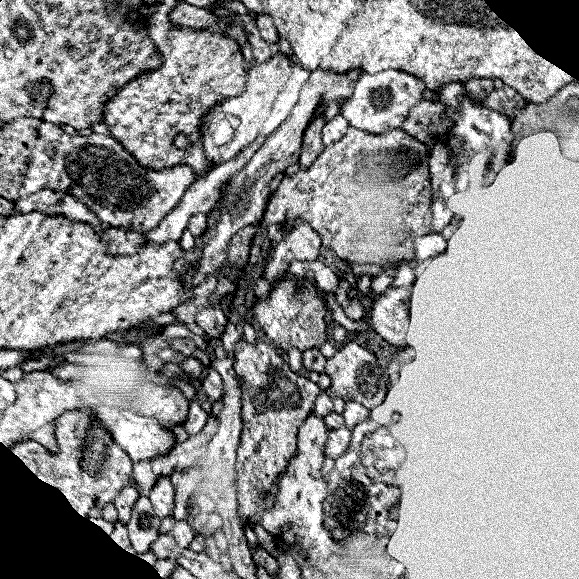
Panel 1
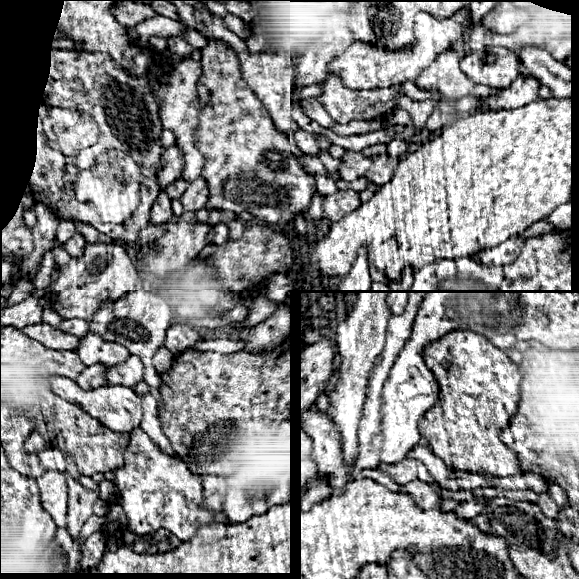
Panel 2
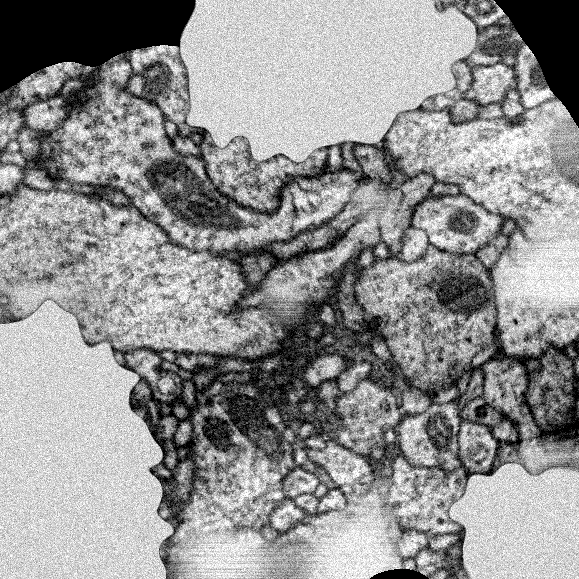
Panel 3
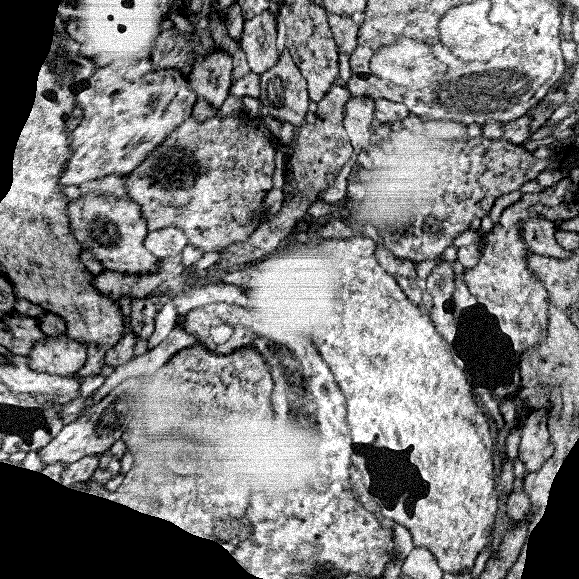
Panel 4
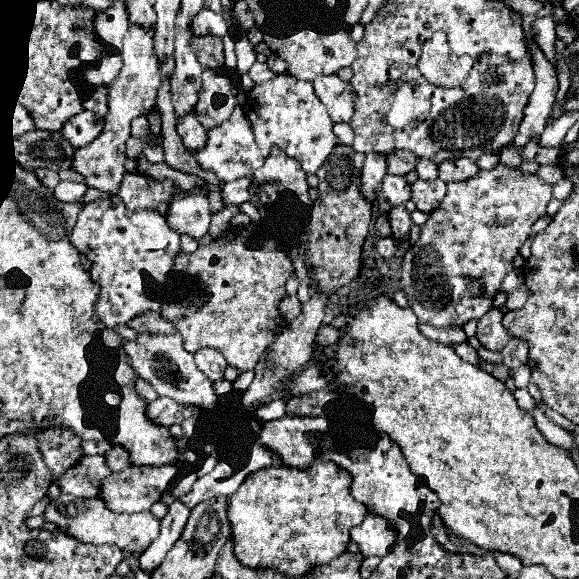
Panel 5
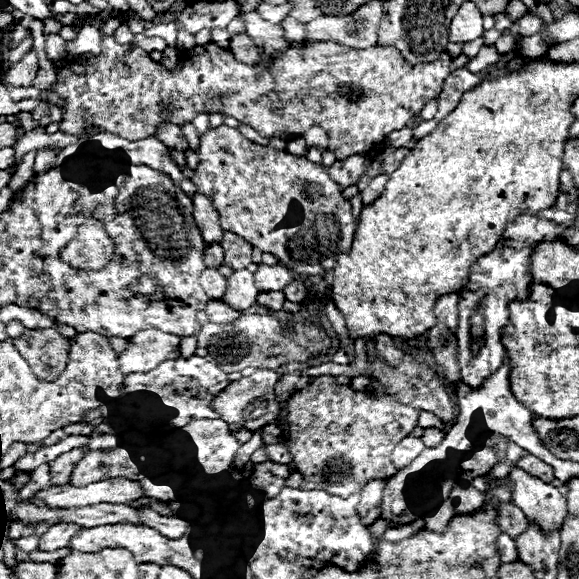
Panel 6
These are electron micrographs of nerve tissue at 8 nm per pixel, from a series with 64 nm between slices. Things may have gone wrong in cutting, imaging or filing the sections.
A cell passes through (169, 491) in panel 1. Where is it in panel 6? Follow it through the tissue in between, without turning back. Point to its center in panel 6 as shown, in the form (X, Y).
(244, 48)

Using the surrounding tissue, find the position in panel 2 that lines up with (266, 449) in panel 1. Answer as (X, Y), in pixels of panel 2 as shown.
(234, 125)

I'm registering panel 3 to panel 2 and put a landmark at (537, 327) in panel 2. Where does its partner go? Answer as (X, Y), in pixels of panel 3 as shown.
(156, 141)

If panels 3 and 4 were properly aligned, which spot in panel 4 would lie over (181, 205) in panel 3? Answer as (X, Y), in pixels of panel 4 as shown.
(317, 420)

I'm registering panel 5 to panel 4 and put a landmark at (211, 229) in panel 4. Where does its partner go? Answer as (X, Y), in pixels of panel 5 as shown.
(244, 344)

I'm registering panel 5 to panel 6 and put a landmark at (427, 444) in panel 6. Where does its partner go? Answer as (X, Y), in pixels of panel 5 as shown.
(215, 381)

